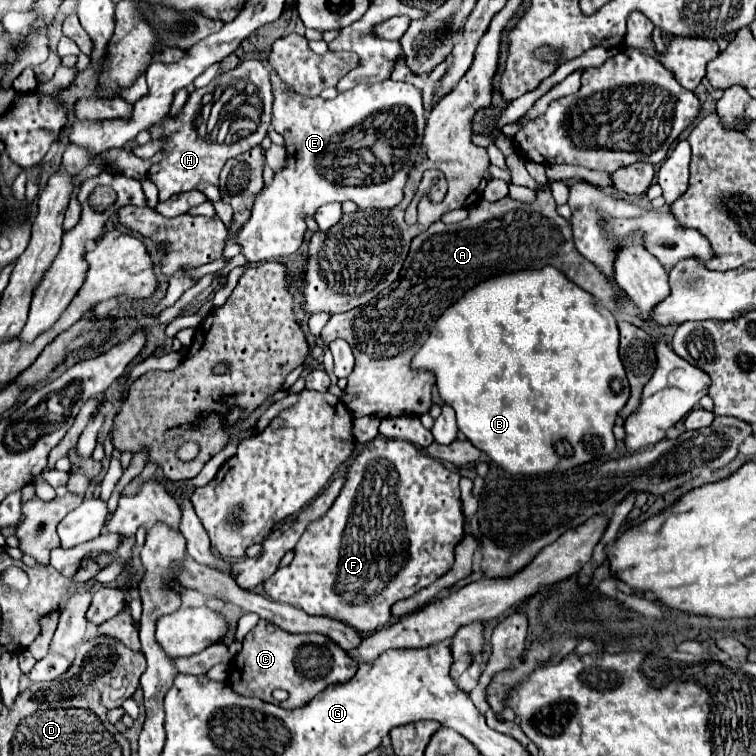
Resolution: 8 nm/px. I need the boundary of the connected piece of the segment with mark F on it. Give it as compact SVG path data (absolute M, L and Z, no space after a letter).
M374 438L374 440L366 442L364 448L358 452L358 456L346 466L346 482L344 482L344 486L340 490L338 500L332 504L332 508L324 516L320 516L318 520L310 522L308 528L304 530L302 538L296 544L296 556L294 556L292 564L278 568L278 572L274 572L264 582L266 596L270 600L274 600L274 602L282 602L282 604L290 604L290 606L300 606L306 614L312 614L312 616L324 616L326 614L330 618L336 618L340 622L346 622L352 628L356 628L360 634L376 632L378 628L382 628L382 626L386 626L390 622L390 618L392 618L392 606L398 600L414 596L418 590L426 588L436 578L440 578L442 574L446 574L448 568L454 564L454 548L456 548L456 544L464 536L464 514L462 514L462 504L460 504L460 488L458 488L458 482L460 482L460 474L458 472L448 470L442 462L430 458L426 452L422 452L422 448L418 448L416 444L412 444L408 440Z

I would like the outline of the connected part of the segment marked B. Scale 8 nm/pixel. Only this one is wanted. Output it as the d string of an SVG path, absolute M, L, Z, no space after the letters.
M540 268L540 270L522 270L522 272L508 272L498 274L494 278L484 280L482 284L476 284L468 292L464 292L462 298L458 298L446 312L438 318L438 324L430 332L428 340L422 344L422 348L414 354L412 364L414 370L426 370L434 374L438 394L444 404L452 406L458 420L458 430L484 454L488 454L498 466L502 466L510 474L542 474L542 472L564 472L568 468L574 468L578 464L602 458L610 454L616 446L616 438L612 434L614 420L618 416L618 410L626 404L630 396L628 380L624 374L624 366L618 354L618 326L614 314L608 310L598 310L598 304L594 298L578 288L574 282L566 280L562 272L556 268Z

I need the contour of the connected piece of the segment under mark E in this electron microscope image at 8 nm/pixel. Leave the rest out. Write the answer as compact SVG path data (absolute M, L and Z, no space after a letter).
M270 68L270 84L274 92L272 128L284 136L286 166L274 174L272 182L256 196L248 222L240 228L236 244L250 264L270 258L282 258L294 254L306 232L302 216L312 216L322 204L352 200L358 208L394 208L402 200L402 188L406 184L406 172L422 148L424 136L424 108L420 92L406 82L386 80L382 84L358 84L350 92L338 94L334 100L322 100L320 96L308 98L292 92Z

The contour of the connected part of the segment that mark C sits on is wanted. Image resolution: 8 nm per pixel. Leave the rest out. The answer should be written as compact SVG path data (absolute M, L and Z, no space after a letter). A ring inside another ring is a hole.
M258 620L258 624L246 634L244 648L232 660L230 686L250 698L260 698L264 702L278 704L282 708L302 708L316 694L320 694L330 684L340 684L350 680L358 670L358 662L348 656L338 644L334 644L324 634L292 634L268 620ZM284 688L290 698L278 702L272 698L272 690Z

